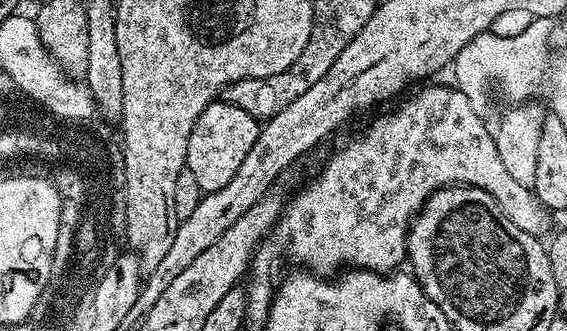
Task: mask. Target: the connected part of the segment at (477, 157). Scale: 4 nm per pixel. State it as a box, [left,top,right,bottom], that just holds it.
[256,85,550,276]

